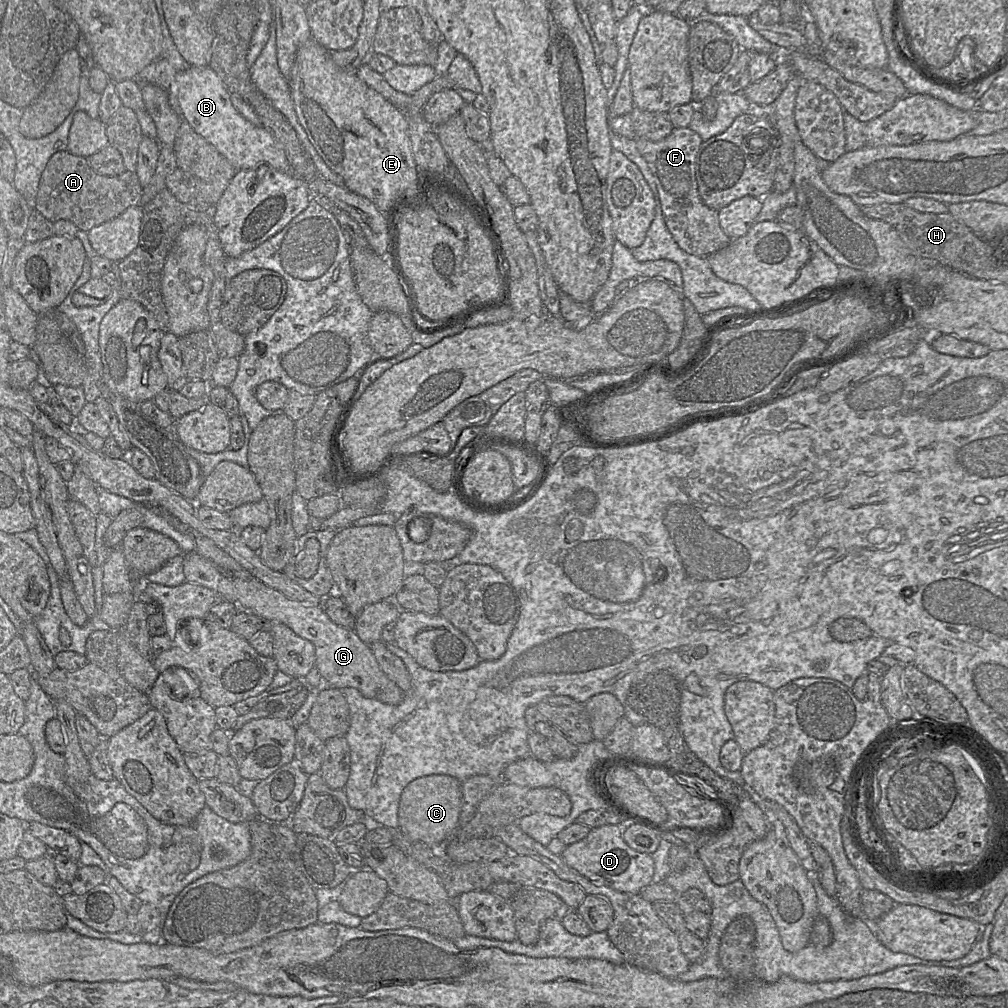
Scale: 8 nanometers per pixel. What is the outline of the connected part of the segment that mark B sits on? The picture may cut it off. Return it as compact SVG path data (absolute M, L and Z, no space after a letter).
M189 66L178 72L175 80L181 117L237 170L266 164L285 174L296 176L284 150L273 136L264 127L250 123L234 108L229 92L210 66Z

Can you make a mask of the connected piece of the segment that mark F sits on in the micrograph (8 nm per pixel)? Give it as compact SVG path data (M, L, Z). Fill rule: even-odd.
M689 127L674 128L660 141L635 138L639 153L647 162L659 194L665 224L678 246L688 254L707 257L731 243L722 230L718 211L706 206L700 198L695 177L696 157L703 140Z

